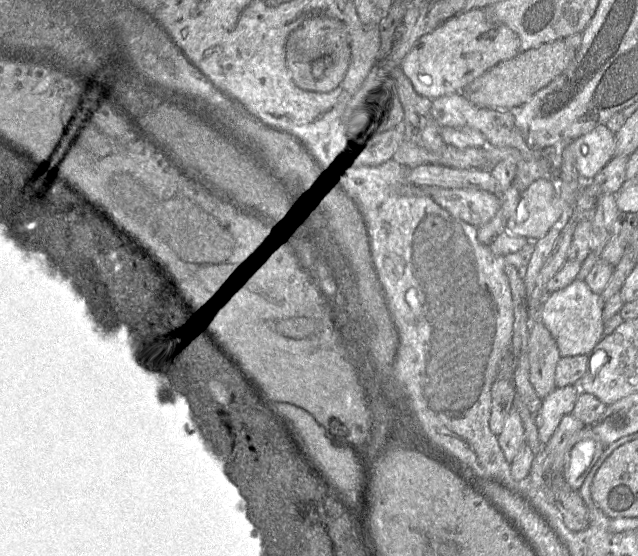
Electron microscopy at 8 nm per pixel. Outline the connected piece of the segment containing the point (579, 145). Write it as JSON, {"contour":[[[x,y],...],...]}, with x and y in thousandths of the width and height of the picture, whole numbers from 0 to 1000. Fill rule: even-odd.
{"contour":[[[947,223],[893,254],[914,326],[925,326],[964,279],[964,241]]]}

